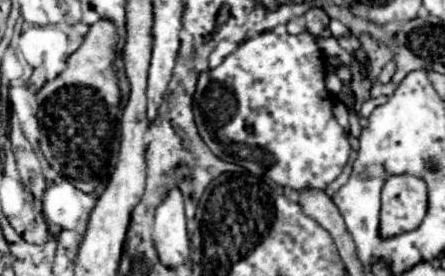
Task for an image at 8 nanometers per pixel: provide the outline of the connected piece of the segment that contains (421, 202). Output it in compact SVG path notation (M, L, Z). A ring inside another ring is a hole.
M396 175L384 183L380 233L392 237L416 229L428 211L426 183L412 175Z

